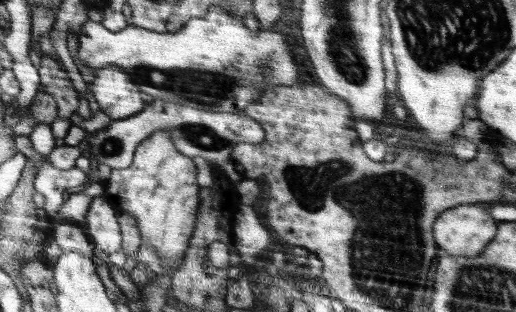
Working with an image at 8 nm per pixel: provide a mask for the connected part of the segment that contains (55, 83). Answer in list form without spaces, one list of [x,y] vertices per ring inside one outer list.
[[[43,53],[39,77],[41,86],[38,89],[42,89],[53,96],[57,102],[58,116],[71,122],[70,117],[76,112],[79,105],[79,94],[71,83],[66,68],[52,56]]]

